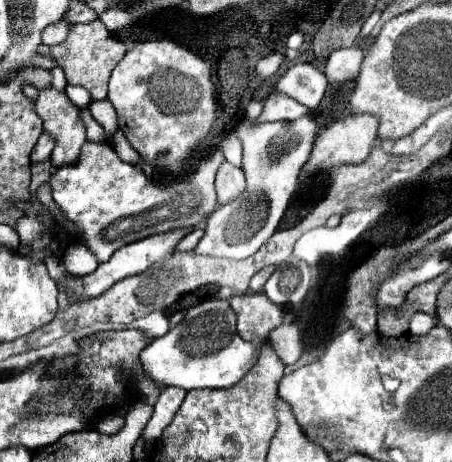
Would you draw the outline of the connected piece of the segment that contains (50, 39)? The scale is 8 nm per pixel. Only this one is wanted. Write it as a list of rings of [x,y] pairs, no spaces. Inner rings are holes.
[[[62,20],[62,22],[58,22],[58,24],[52,24],[52,26],[44,28],[44,32],[42,32],[42,44],[46,44],[46,46],[62,44],[64,38],[68,36],[68,28],[70,28],[70,26],[72,26],[72,24],[68,24],[66,20]]]

